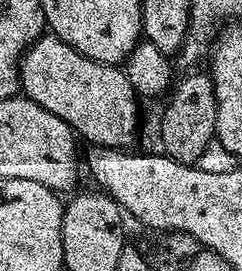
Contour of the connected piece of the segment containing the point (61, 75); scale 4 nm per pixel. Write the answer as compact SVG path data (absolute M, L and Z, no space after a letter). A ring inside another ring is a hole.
M51 32L41 34L40 39L30 49L25 50L24 57L20 59L20 90L23 97L42 104L46 112L54 112L54 116L66 120L66 124L92 146L128 148L136 138L142 102L130 84L127 73L119 65L107 66L104 62L95 62L82 56L74 48L70 48L70 44L66 44Z

